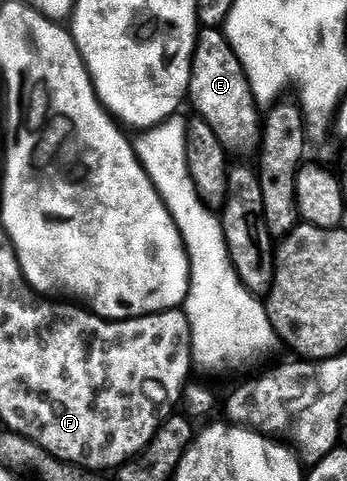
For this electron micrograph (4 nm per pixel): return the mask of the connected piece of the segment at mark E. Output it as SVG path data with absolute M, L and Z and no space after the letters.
M222 28L199 30L199 36L195 39L195 53L191 57L189 101L195 104L199 112L196 114L202 121L213 127L213 135L221 139L228 154L254 154L260 148L261 109L255 103L249 79Z

